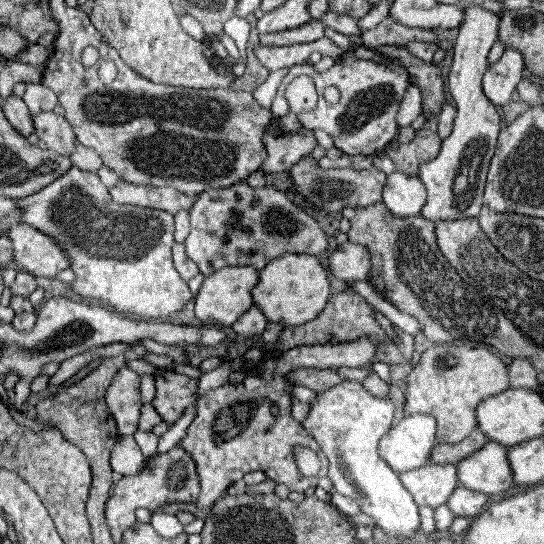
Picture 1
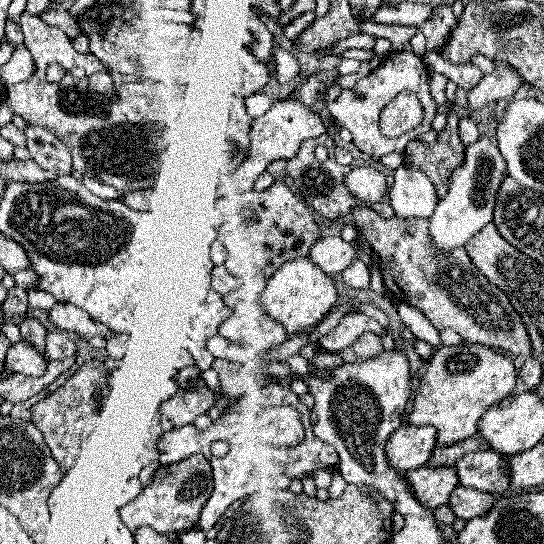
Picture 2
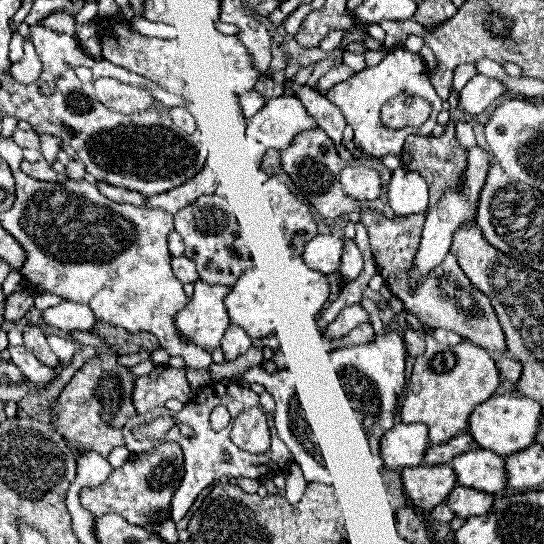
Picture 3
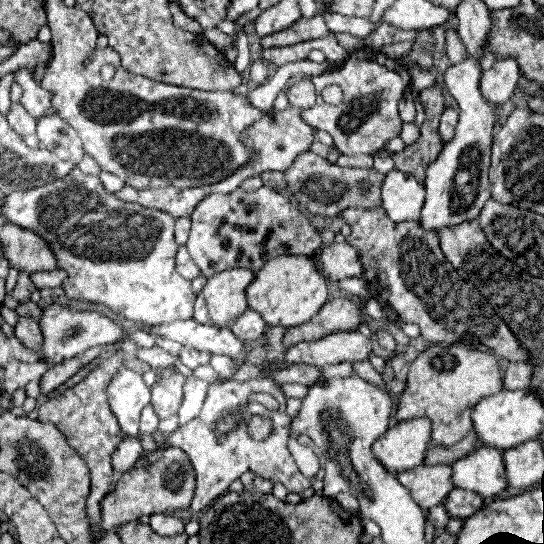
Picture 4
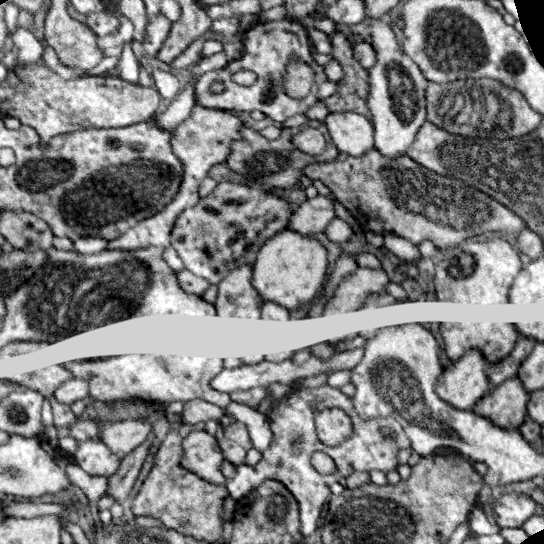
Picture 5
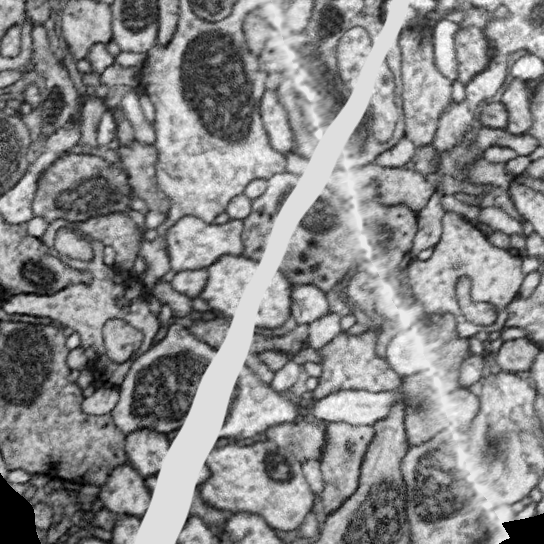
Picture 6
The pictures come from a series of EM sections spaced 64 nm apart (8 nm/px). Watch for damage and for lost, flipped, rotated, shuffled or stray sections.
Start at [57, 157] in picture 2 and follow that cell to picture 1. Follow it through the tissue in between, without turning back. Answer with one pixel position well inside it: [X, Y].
[54, 130]

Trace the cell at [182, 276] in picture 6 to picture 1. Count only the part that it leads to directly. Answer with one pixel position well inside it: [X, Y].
[253, 324]

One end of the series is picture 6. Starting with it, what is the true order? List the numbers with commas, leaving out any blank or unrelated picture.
6, 3, 2, 5, 4, 1

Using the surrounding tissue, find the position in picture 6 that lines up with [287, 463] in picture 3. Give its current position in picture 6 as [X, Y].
[111, 389]

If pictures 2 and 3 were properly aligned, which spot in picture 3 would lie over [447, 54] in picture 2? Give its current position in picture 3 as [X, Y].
[447, 52]

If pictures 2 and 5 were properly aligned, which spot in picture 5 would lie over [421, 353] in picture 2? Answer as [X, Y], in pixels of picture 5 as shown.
[418, 277]

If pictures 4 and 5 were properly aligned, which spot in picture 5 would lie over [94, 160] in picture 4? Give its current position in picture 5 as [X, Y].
[59, 232]

